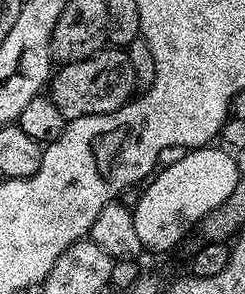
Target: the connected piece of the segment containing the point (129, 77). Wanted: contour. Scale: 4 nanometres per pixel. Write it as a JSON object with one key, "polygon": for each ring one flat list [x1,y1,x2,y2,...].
{"polygon":[[105,47,89,59,63,65,52,74,49,82,50,99,57,104,68,121,81,121,84,117,110,116,127,104,136,89,135,72,133,65,129,63,126,50,114,47]]}

